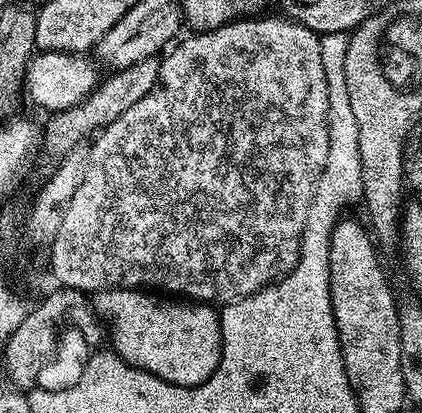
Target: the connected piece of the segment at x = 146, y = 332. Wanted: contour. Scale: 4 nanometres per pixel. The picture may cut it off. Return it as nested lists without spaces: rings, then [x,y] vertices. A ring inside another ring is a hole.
[[[105,288],[90,300],[95,315],[108,323],[108,336],[112,339],[111,351],[122,357],[130,366],[146,370],[171,384],[193,388],[210,378],[220,364],[224,339],[220,329],[219,311],[208,302],[185,302],[180,298],[165,298],[148,290],[134,288]]]

